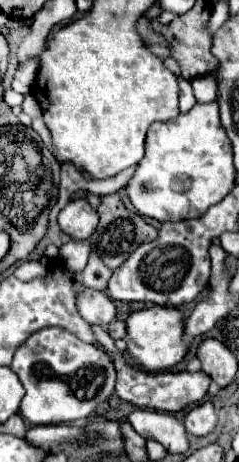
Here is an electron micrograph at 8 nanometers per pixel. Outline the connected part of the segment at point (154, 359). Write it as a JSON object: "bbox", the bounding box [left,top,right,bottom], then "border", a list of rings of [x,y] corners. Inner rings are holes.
{"bbox":[127,307,187,371],"border":[[[149,307],[133,311],[127,317],[127,353],[143,371],[167,371],[175,367],[187,353],[183,341],[183,315],[173,307]]]}

